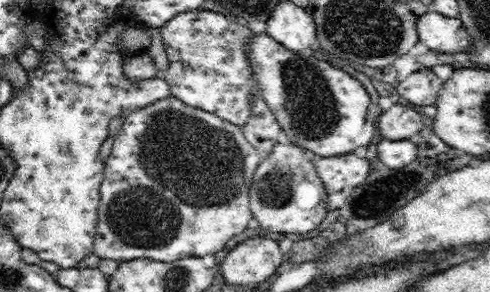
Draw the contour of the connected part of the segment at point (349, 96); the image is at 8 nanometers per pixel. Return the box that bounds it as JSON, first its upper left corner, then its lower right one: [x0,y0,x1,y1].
[246,32,377,157]

